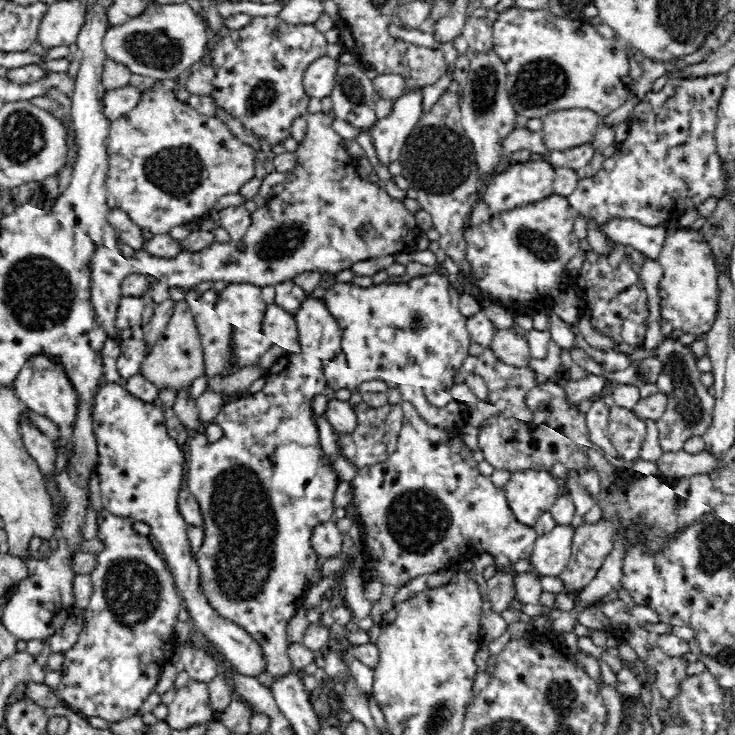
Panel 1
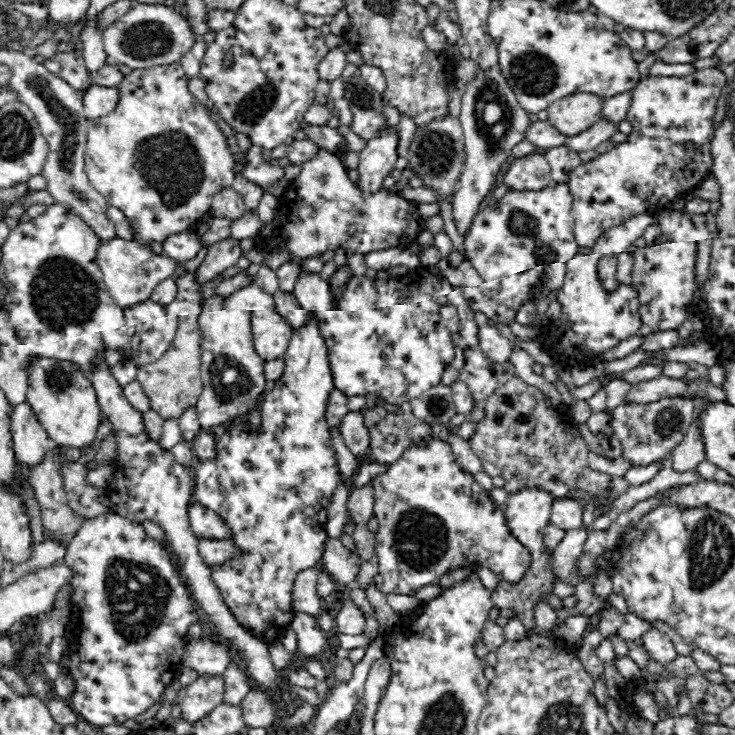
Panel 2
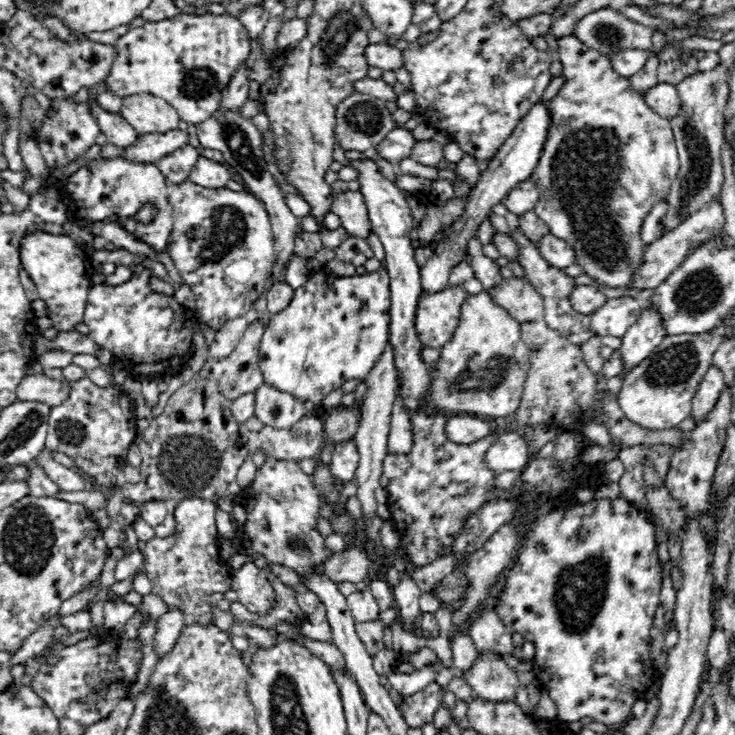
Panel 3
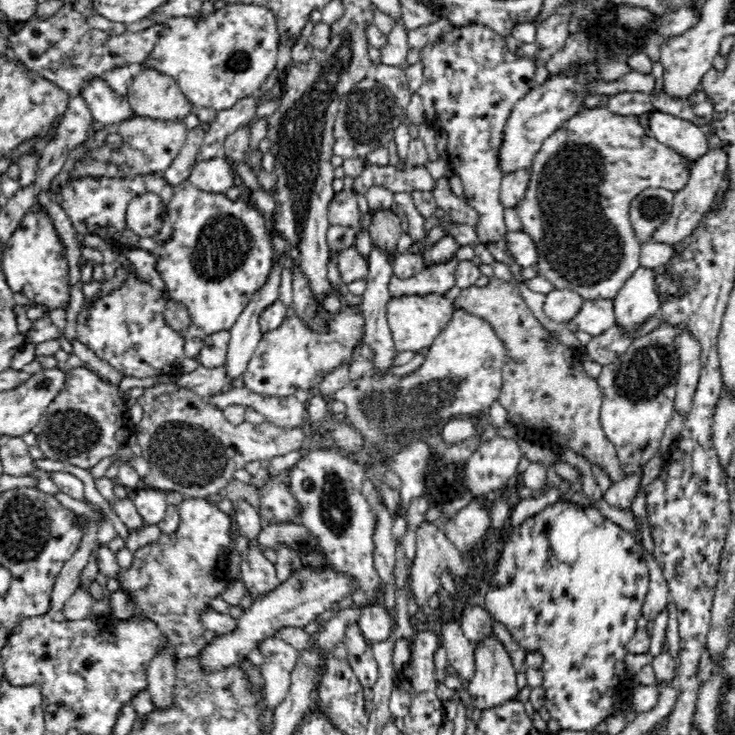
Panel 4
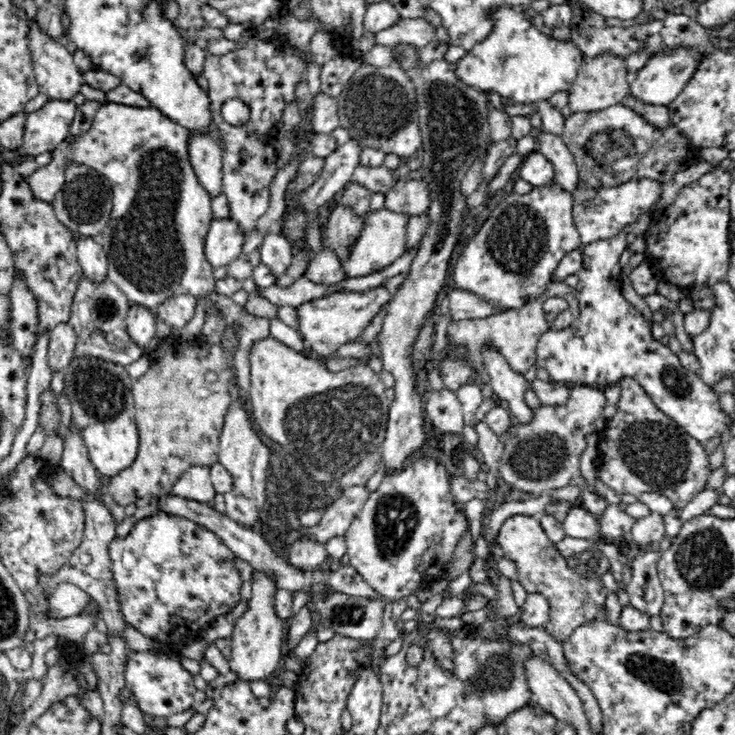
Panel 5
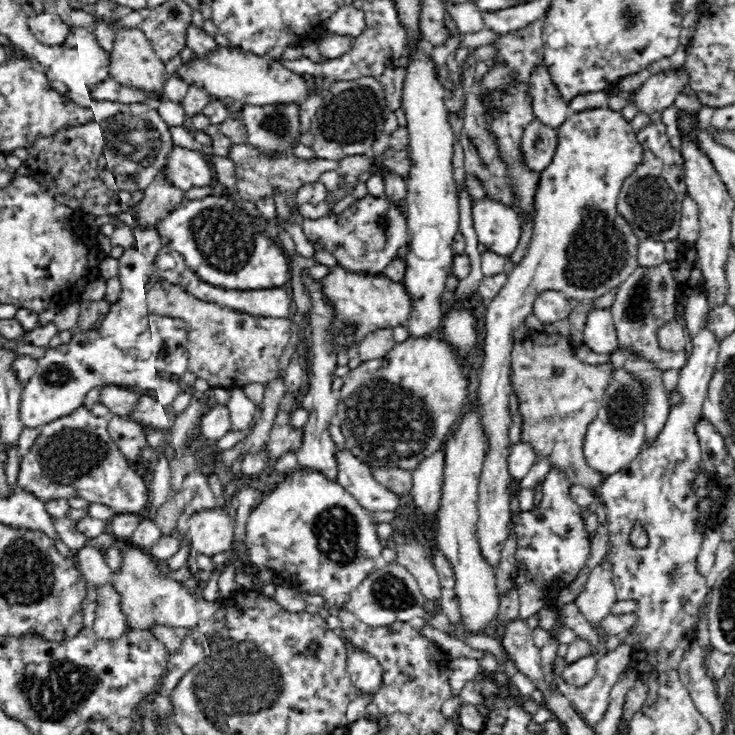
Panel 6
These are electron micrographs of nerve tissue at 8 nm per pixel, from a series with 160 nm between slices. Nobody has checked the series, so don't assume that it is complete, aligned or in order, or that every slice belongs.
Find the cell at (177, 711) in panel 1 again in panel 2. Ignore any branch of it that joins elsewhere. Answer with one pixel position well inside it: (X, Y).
(206, 691)

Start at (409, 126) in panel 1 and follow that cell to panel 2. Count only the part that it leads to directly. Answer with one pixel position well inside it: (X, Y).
(378, 157)

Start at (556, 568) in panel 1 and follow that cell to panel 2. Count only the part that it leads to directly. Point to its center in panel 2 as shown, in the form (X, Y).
(563, 557)

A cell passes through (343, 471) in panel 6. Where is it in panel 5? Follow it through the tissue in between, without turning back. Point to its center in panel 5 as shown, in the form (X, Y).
(335, 522)

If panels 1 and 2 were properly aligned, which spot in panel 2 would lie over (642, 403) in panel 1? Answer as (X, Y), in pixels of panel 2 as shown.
(616, 399)

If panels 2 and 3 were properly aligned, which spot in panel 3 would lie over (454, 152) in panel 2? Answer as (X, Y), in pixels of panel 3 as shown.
(282, 152)

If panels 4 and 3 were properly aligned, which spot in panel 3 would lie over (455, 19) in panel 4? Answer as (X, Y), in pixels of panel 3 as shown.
(459, 22)

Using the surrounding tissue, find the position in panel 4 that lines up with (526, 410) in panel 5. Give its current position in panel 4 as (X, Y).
(198, 412)

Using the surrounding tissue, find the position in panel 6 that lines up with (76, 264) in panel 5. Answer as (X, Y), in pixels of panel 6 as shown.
(665, 271)

